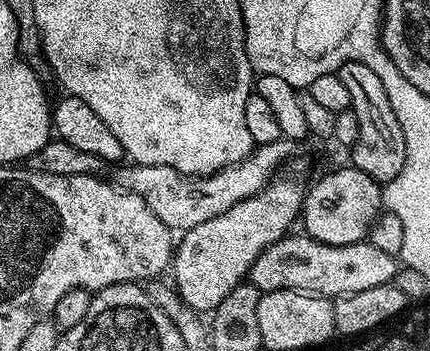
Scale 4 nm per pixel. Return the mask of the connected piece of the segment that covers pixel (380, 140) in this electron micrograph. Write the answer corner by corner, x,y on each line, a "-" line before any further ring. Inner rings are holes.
350,61
337,72
341,83
345,83
345,88
349,90
350,108
357,115
359,134
349,149
350,164
380,183
397,179
401,167
405,165
405,135
397,115
393,115
393,107
389,107
389,98
385,95
385,87
381,87
381,79
377,79
377,75
373,75
365,63

